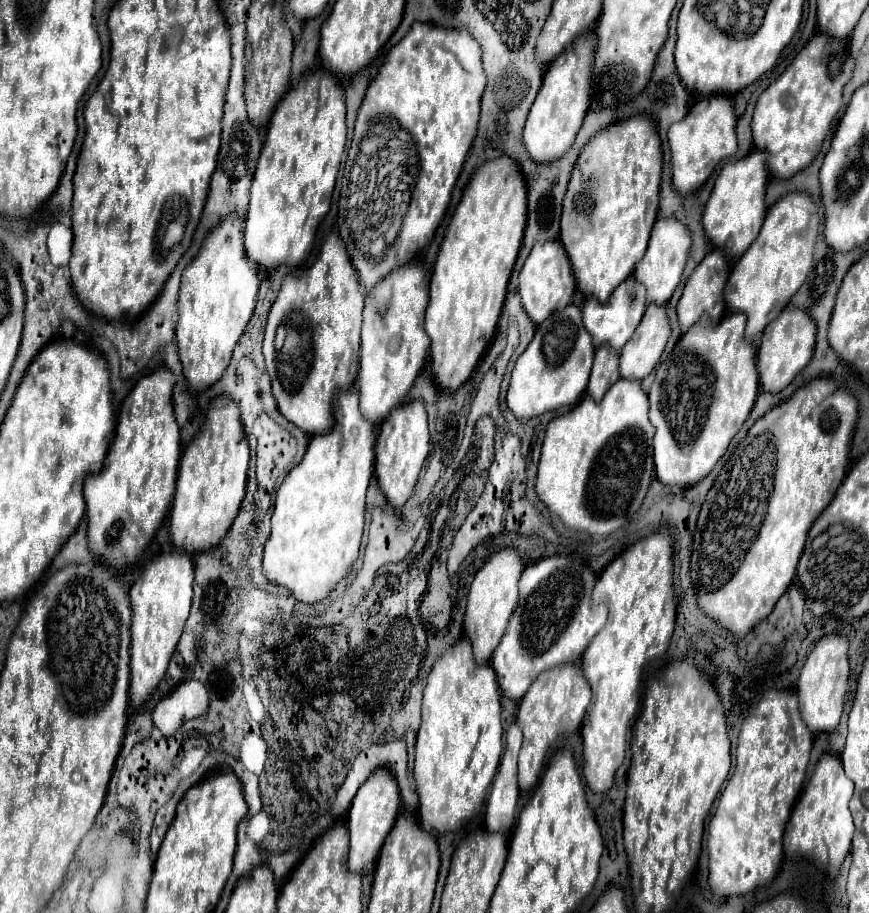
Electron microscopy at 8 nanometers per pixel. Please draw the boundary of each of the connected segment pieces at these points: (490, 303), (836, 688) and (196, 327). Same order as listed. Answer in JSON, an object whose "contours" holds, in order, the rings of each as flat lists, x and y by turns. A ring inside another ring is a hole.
{"contours":[[[498,157,484,163,470,179,440,245,432,281,430,281,430,305,426,309,426,331,432,339,430,343,430,369,440,387,456,391,464,385,478,361,486,353,488,345,496,335,498,317,506,299,506,287,510,281,512,267,516,263,522,237,526,227,526,185,520,169,510,157]],[[826,635,822,637,812,653,808,655,800,679,798,679,798,701,800,701,800,713,804,723,812,733,822,731,834,731,840,723,842,709,844,709,844,693,846,693,846,681,850,675,848,667,848,639,844,635]],[[224,219,182,273,176,343,188,391,202,393,224,375,232,349,252,317,258,285,256,265,244,255,242,225,236,219]]]}

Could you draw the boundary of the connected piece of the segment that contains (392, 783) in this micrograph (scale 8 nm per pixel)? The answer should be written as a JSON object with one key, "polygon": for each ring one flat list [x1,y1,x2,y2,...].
{"polygon":[[374,771,370,779,358,789,350,813,348,813,348,831,350,831,350,857,348,857,348,869,352,873,368,873,382,849,382,843,386,835,390,833,396,817,400,813,400,793,396,779,390,771]]}

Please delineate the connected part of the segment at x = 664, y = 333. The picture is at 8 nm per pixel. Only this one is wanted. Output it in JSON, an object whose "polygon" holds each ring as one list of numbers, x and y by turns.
{"polygon":[[648,305,632,339,620,351,620,375,642,381,652,373,670,337,666,307]]}

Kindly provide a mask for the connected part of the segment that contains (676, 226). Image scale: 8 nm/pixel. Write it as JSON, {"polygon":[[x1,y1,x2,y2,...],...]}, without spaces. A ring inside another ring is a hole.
{"polygon":[[658,219,654,223,646,255,634,269,634,279,646,287,646,301,656,303,656,305,666,305,674,293,674,289,680,283,688,249,690,249,690,231,684,223,678,219]]}

